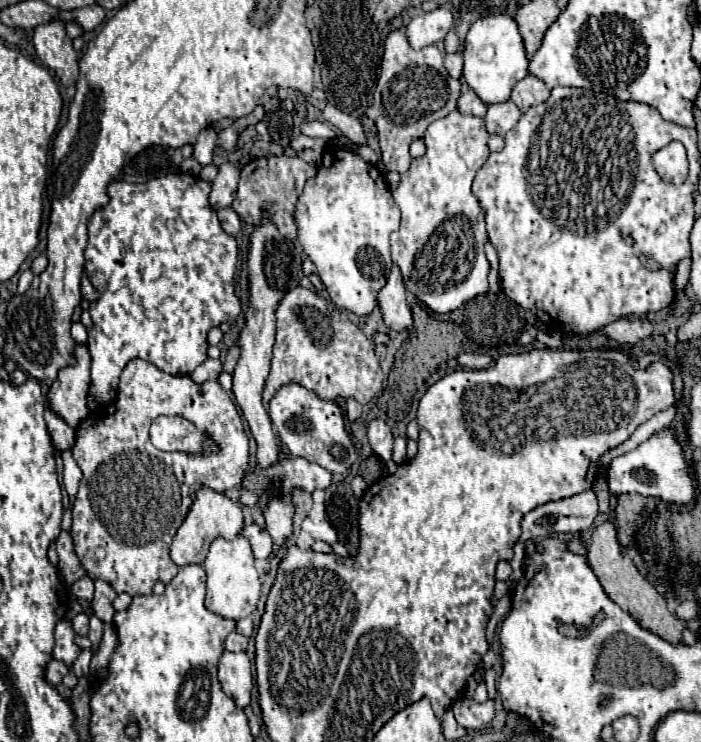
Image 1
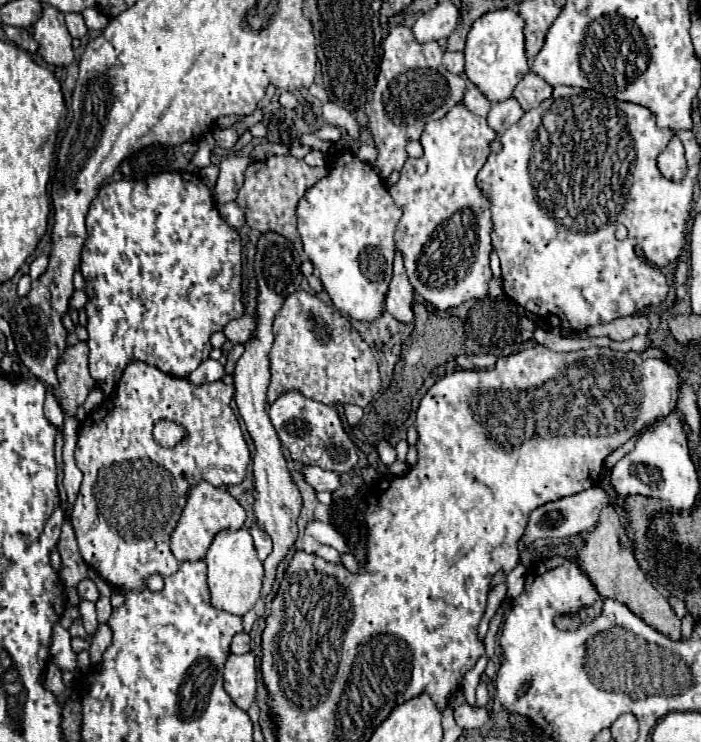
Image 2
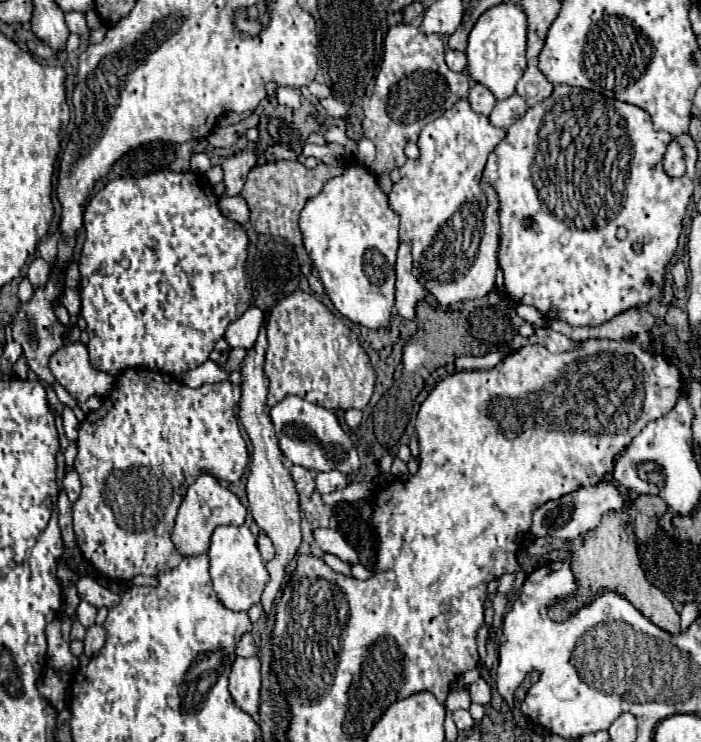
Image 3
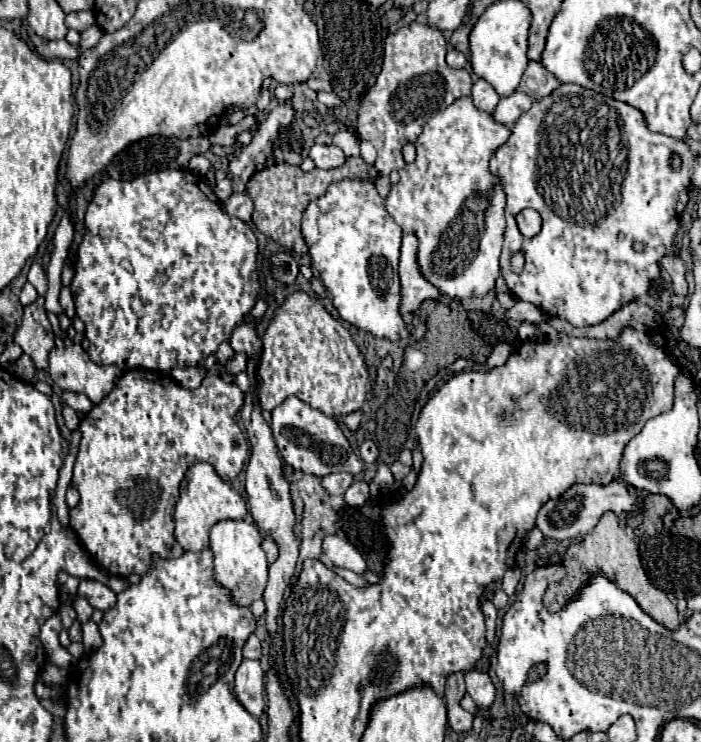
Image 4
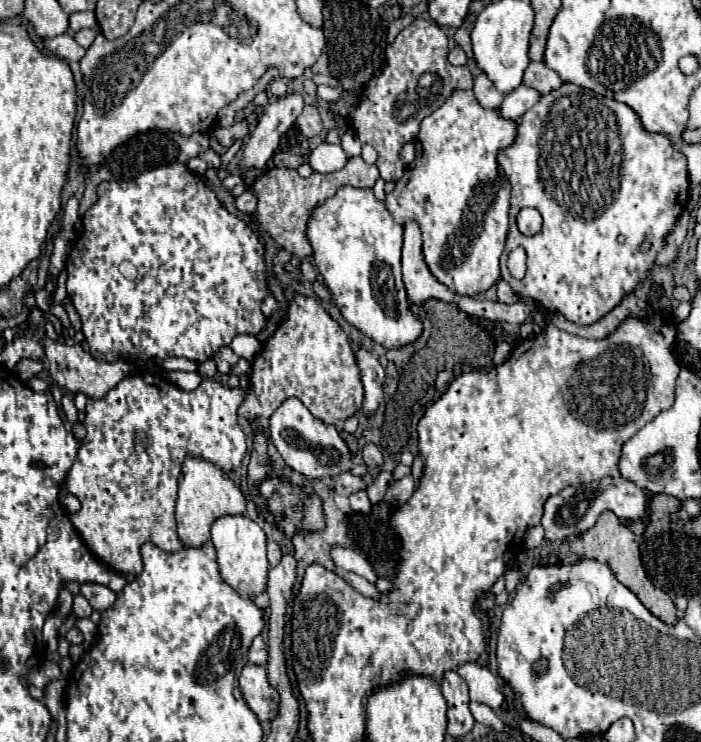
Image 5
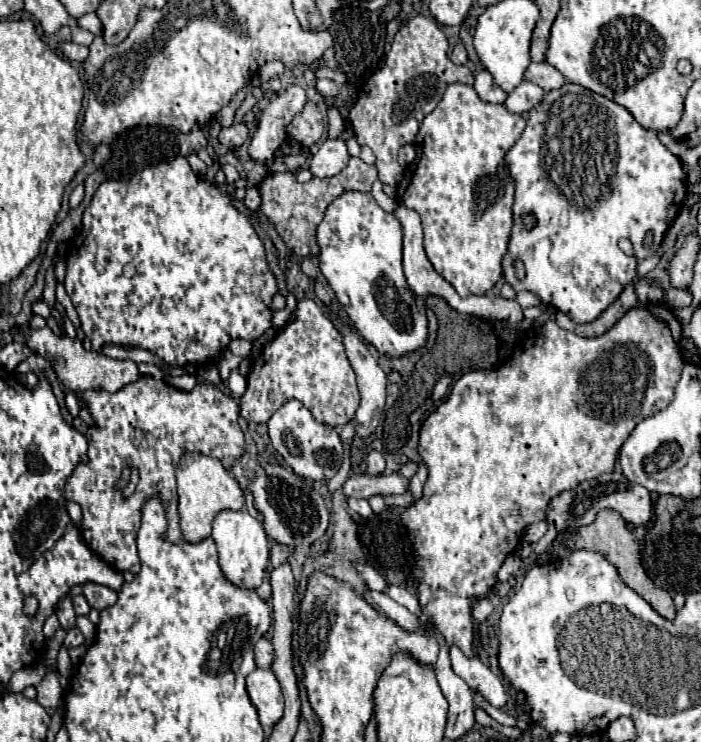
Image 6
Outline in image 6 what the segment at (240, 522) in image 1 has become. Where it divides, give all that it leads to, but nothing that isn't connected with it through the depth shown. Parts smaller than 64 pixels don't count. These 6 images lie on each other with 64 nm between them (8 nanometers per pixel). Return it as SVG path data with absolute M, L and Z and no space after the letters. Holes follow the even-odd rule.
M184 452L178 464L178 512L180 512L180 528L188 542L200 542L204 536L210 536L210 524L214 516L222 510L240 510L244 506L244 492L240 484L234 480L230 470L218 458L204 456L200 452Z

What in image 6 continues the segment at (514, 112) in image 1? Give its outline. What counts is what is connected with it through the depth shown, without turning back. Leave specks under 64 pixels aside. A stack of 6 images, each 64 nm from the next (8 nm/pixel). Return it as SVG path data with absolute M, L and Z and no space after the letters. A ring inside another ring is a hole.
M524 80L518 88L514 88L514 90L508 94L504 106L506 106L510 112L526 114L526 112L530 112L530 110L544 98L544 94L546 94L546 92L544 92L538 84L530 82L530 80Z

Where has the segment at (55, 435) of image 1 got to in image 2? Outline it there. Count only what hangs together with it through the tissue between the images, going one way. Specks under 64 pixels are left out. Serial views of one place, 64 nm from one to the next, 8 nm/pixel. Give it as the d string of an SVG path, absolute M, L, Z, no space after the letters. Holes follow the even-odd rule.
M48 392L48 394L46 394L44 414L48 416L48 420L52 420L52 424L54 424L56 428L62 428L62 422L64 422L64 410L62 410L58 398L54 396L54 392Z

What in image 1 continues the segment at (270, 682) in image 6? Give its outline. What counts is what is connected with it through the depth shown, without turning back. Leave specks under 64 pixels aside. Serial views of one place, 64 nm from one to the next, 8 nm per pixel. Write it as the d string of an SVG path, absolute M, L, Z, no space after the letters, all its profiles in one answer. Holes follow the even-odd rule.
M224 652L218 664L218 680L222 690L234 698L238 708L246 708L250 704L252 694L252 660L246 652Z

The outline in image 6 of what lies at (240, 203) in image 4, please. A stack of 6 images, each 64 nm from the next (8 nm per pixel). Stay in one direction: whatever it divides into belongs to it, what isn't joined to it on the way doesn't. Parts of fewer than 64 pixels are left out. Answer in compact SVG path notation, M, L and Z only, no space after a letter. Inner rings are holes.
M248 188L246 192L246 198L244 198L244 204L248 210L258 210L260 204L262 204L262 196L260 196L260 190L258 188Z

